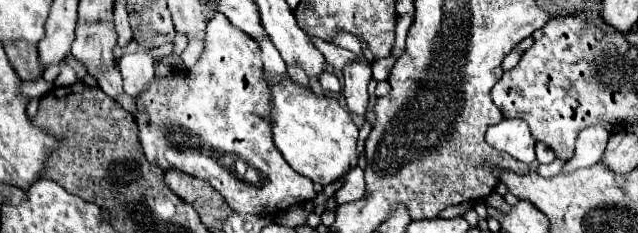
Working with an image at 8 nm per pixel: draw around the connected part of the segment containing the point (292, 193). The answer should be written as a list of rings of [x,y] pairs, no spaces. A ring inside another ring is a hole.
[[[214,17],[206,27],[206,49],[192,69],[176,69],[168,75],[154,75],[152,83],[136,97],[136,125],[146,159],[152,165],[178,169],[182,173],[208,181],[236,213],[282,213],[292,205],[312,201],[316,197],[312,179],[296,173],[276,149],[272,141],[268,85],[260,63],[258,43],[236,31],[226,17]]]

